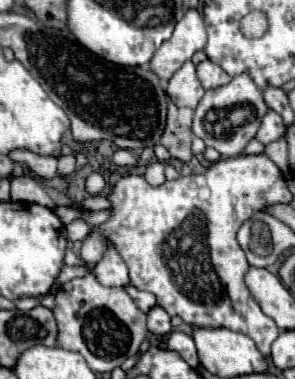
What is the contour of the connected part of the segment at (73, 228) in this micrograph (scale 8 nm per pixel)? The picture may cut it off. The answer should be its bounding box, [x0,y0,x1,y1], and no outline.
[65,219,89,241]

